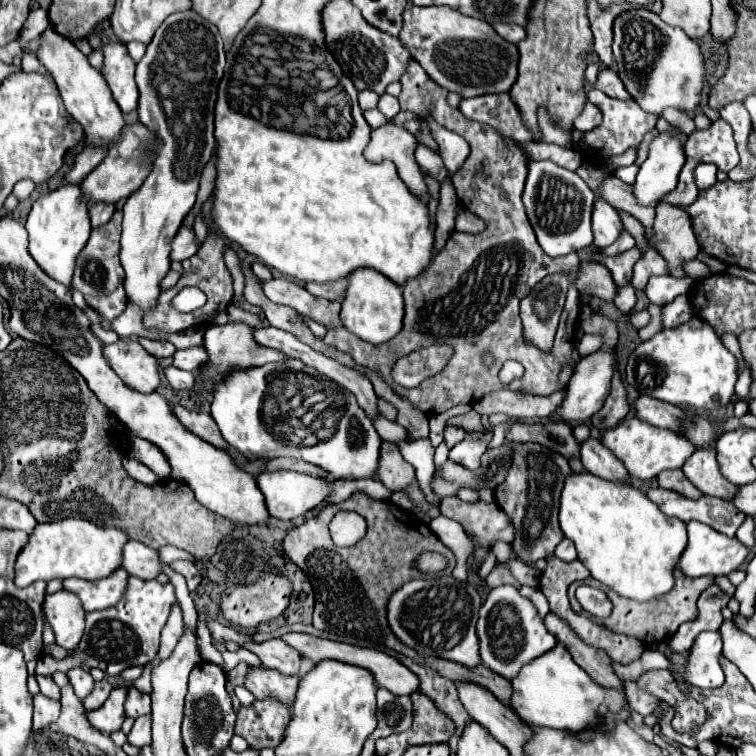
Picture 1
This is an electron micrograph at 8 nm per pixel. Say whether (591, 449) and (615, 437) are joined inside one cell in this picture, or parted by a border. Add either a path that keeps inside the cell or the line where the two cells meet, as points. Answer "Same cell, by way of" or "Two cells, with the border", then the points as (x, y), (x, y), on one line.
Two cells, with the border (601, 441), (608, 450), (612, 451), (612, 454), (618, 460), (624, 463), (630, 479)

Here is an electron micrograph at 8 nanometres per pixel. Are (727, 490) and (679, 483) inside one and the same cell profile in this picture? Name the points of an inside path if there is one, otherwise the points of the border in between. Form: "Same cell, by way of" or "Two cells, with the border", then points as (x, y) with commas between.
Two cells, with the border (682, 469), (686, 478), (703, 495)

